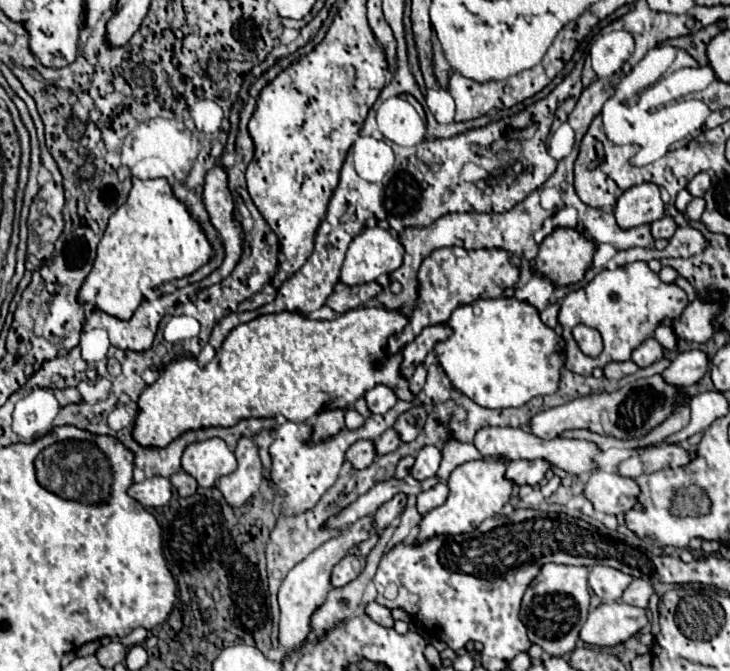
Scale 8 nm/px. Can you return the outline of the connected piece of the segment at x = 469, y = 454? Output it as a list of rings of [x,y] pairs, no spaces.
[[[448,434],[446,444],[442,448],[442,464],[438,476],[446,482],[450,472],[468,460],[484,460],[484,456],[474,448],[474,444],[462,444],[460,440],[454,440],[454,436]]]

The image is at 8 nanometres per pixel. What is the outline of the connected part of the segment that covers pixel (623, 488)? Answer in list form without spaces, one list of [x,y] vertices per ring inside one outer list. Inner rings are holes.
[[[602,470],[592,472],[584,482],[584,496],[594,504],[596,512],[622,514],[636,504],[640,494],[638,484],[632,478],[608,474]]]

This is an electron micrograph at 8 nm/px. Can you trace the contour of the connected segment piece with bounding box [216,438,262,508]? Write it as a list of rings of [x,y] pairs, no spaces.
[[[242,438],[234,454],[238,460],[238,468],[232,474],[218,480],[216,486],[222,492],[222,496],[226,496],[226,502],[232,508],[238,508],[246,504],[246,500],[254,496],[254,492],[258,492],[262,482],[262,464],[252,438]]]

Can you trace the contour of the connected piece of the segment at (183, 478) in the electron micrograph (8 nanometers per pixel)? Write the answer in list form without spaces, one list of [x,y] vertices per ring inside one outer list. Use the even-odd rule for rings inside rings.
[[[180,470],[180,472],[176,472],[174,476],[170,476],[170,482],[172,482],[172,486],[178,490],[178,494],[182,496],[182,498],[188,498],[188,496],[192,496],[194,492],[196,492],[196,480],[190,476],[190,474],[186,474],[184,470]]]

